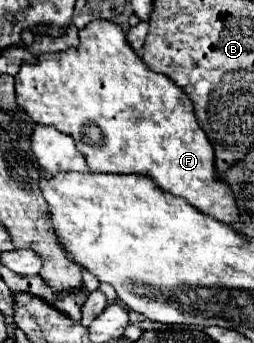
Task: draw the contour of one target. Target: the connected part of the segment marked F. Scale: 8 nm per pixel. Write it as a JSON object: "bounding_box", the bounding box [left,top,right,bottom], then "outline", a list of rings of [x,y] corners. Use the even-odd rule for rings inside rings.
{"bounding_box":[16,19,238,223],"outline":[[[96,19],[80,29],[78,35],[78,47],[58,53],[42,53],[36,63],[22,63],[16,75],[16,101],[22,111],[38,125],[56,127],[58,131],[72,135],[94,173],[152,177],[162,191],[186,199],[198,211],[224,223],[236,223],[238,209],[234,197],[222,181],[216,181],[214,149],[196,121],[194,105],[186,91],[166,75],[150,71],[128,45],[118,23]]]}

